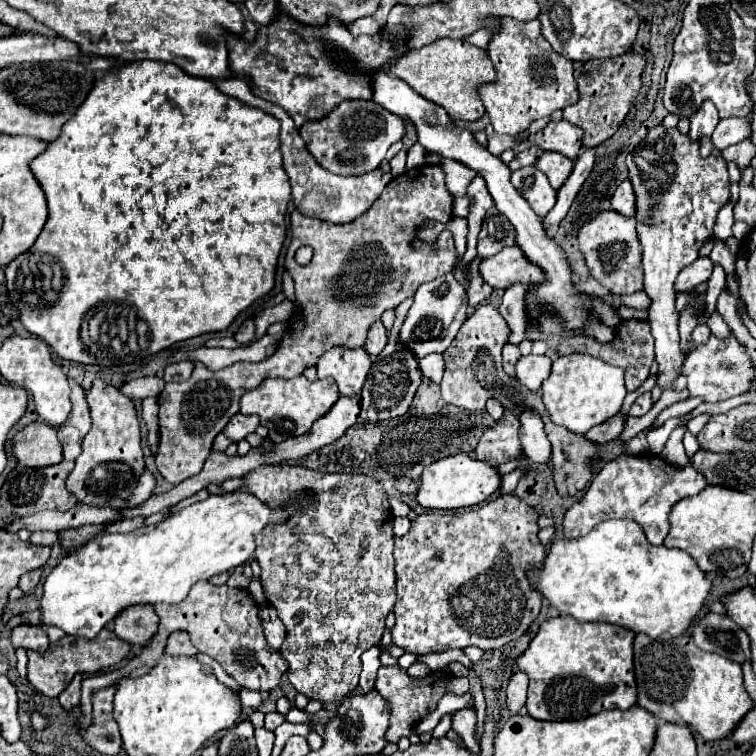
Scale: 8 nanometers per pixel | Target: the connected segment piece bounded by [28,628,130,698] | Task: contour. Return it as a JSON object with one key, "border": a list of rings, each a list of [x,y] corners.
{"border":[[[104,628],[102,634],[98,634],[98,638],[70,638],[64,636],[58,642],[50,644],[46,652],[38,654],[38,652],[28,652],[28,682],[40,690],[44,696],[58,696],[68,682],[74,678],[74,674],[86,674],[86,672],[98,672],[102,668],[114,666],[118,664],[122,658],[126,658],[130,652],[130,644],[122,642],[112,630]]]}

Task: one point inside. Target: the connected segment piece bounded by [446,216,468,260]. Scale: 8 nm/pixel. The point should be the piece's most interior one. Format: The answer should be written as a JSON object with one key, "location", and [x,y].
{"location":[458,226]}

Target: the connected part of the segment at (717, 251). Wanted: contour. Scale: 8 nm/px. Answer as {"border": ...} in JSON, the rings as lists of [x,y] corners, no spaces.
{"border":[[[714,240],[714,246],[709,257],[714,264],[721,265],[726,274],[733,274],[735,272],[737,255],[733,255],[730,252],[724,240]]]}

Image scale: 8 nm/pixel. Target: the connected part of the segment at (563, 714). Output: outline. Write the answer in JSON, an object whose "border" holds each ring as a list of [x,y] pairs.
{"border":[[[570,616],[544,620],[540,624],[538,634],[528,644],[526,652],[516,658],[516,668],[530,678],[526,700],[528,714],[538,720],[580,720],[610,708],[628,710],[636,702],[632,640],[634,632],[614,624],[602,624],[602,622],[580,624]]]}

